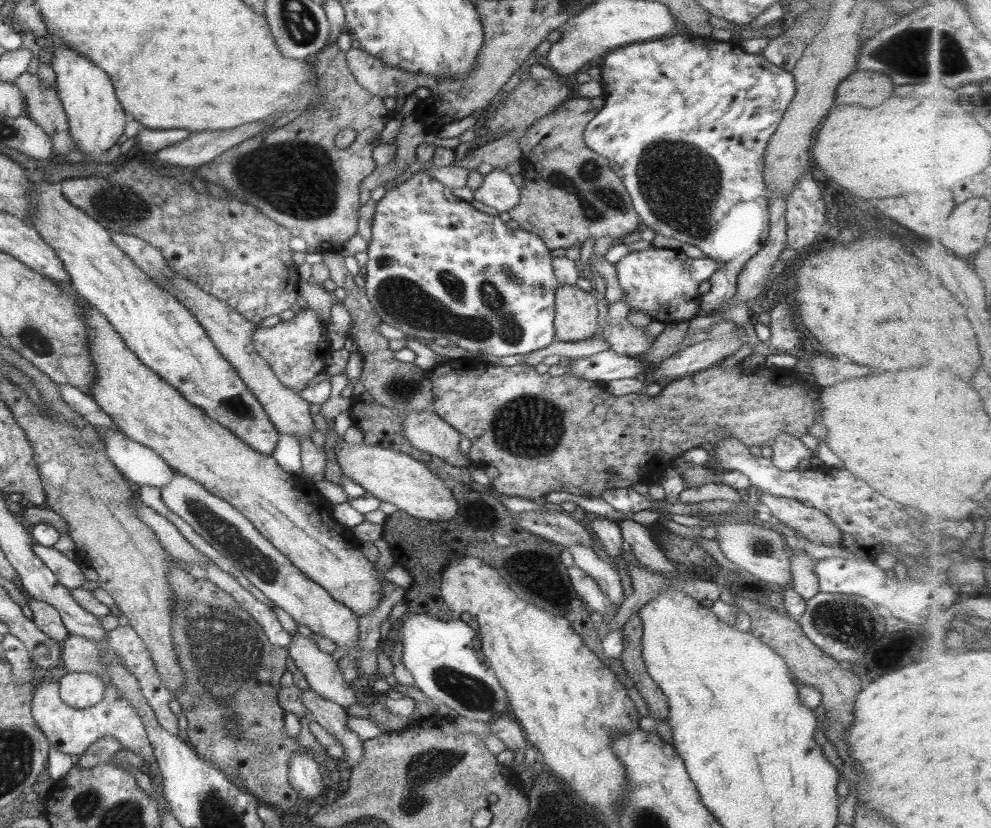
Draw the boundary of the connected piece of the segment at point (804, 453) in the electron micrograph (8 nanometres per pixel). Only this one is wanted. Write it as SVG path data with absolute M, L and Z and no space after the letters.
M786 432L777 435L771 448L770 461L779 470L788 471L795 469L797 464L803 459L808 459L816 464L816 459L810 457L811 450L807 449L799 439L793 438L793 435Z

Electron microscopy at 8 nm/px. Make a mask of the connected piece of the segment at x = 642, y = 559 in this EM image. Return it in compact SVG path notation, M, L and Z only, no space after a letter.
M631 519L619 520L618 527L622 541L631 547L631 553L634 554L637 562L657 572L677 571L667 561L662 550L657 548L657 544L650 537L649 529Z

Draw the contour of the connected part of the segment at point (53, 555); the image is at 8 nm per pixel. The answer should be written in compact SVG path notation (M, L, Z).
M36 544L34 554L66 589L88 586L84 579L86 572L75 561L65 558L65 555L59 551Z

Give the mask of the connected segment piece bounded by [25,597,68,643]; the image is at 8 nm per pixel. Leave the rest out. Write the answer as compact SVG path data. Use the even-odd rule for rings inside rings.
M33 597L25 599L27 608L32 612L31 620L33 624L49 638L61 643L68 635L68 632L63 626L59 613L46 602L34 599Z

